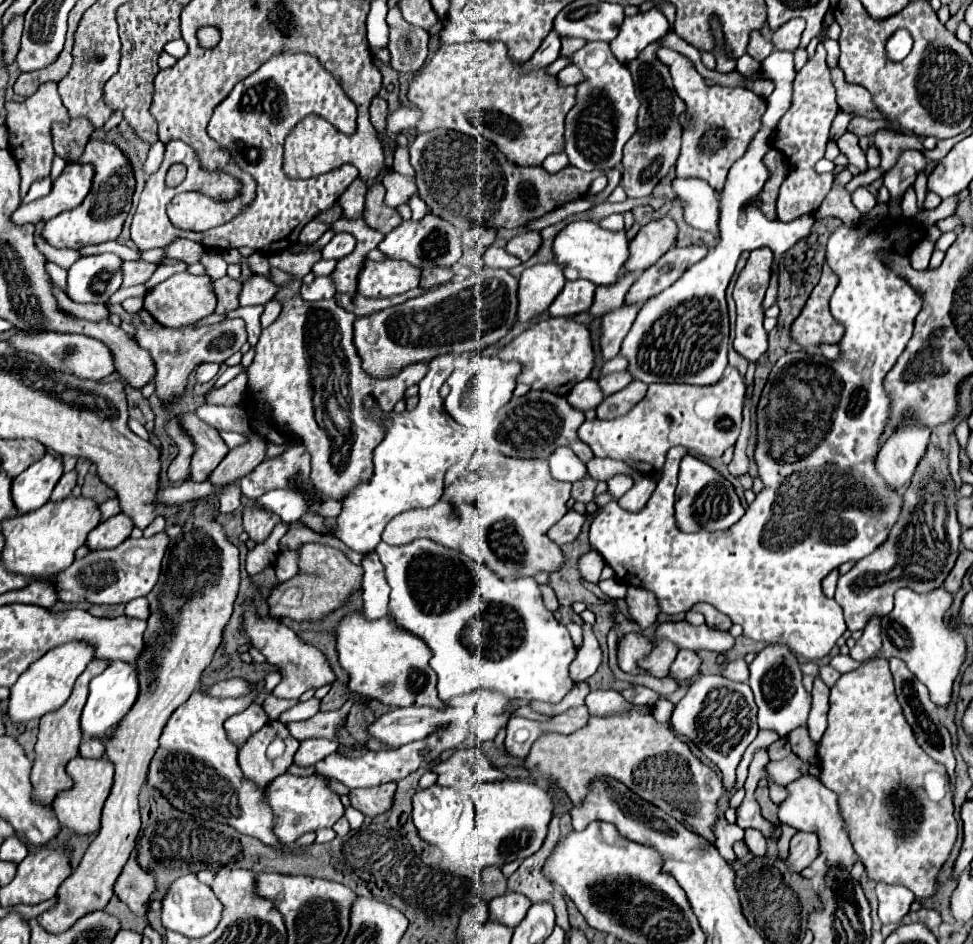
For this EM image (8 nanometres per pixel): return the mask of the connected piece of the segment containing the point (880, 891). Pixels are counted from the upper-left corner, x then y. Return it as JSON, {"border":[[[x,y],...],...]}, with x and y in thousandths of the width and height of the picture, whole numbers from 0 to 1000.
{"border":[[[900,936],[900,949],[902,949],[902,970],[906,979],[925,977],[940,954],[939,947],[931,940],[913,936]]]}

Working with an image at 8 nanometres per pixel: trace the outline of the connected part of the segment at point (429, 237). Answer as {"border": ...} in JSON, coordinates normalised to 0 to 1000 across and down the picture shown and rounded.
{"border":[[[440,227],[434,235],[413,235],[409,242],[405,242],[401,248],[397,248],[395,256],[388,261],[393,269],[397,269],[401,275],[417,275],[428,284],[465,284],[473,271],[475,271],[475,261],[473,261],[473,250],[469,242],[454,231],[448,231],[446,227]]]}

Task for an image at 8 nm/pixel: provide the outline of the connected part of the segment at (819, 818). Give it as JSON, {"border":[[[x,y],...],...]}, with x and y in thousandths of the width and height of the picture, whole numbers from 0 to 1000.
{"border":[[[826,822],[818,828],[810,831],[810,845],[800,854],[800,869],[802,873],[810,873],[818,879],[832,879],[839,881],[843,888],[843,905],[849,905],[849,917],[874,919],[878,915],[878,900],[869,879],[869,871],[863,862],[861,845],[855,837],[851,837],[841,824]]]}

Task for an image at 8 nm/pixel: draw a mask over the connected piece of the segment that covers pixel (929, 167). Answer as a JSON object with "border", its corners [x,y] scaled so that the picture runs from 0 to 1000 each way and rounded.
{"border":[[[957,171],[952,175],[951,180],[948,183],[945,183],[940,193],[939,193],[939,200],[941,203],[942,209],[942,217],[945,224],[949,222],[949,214],[951,212],[953,206],[953,189],[955,183],[962,177],[964,172]]]}

